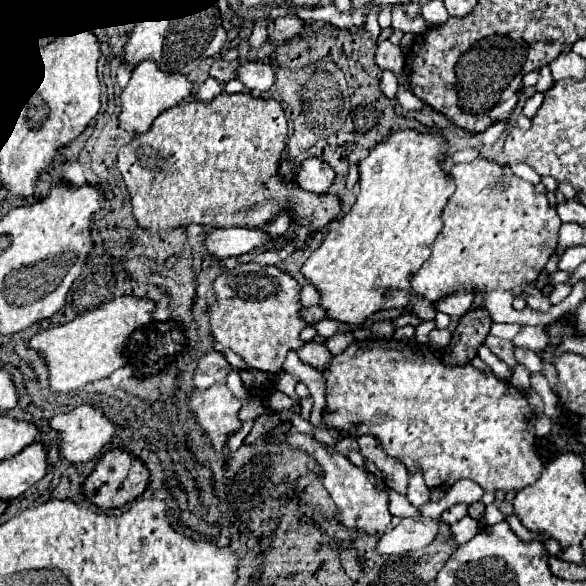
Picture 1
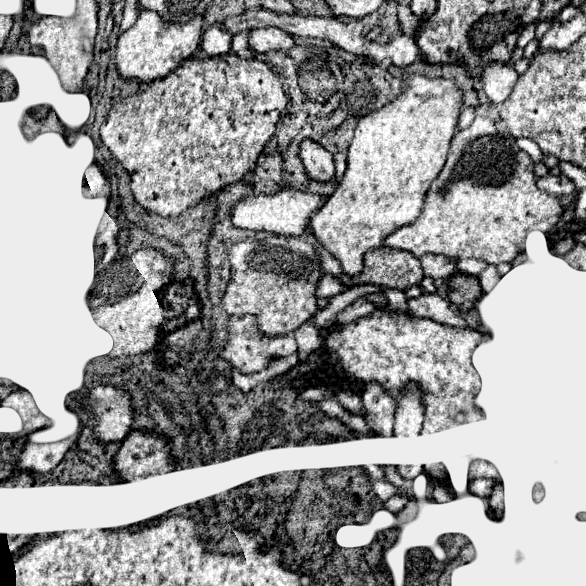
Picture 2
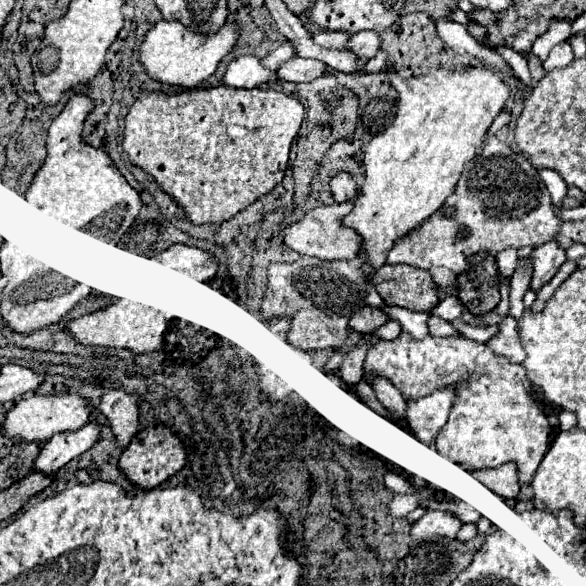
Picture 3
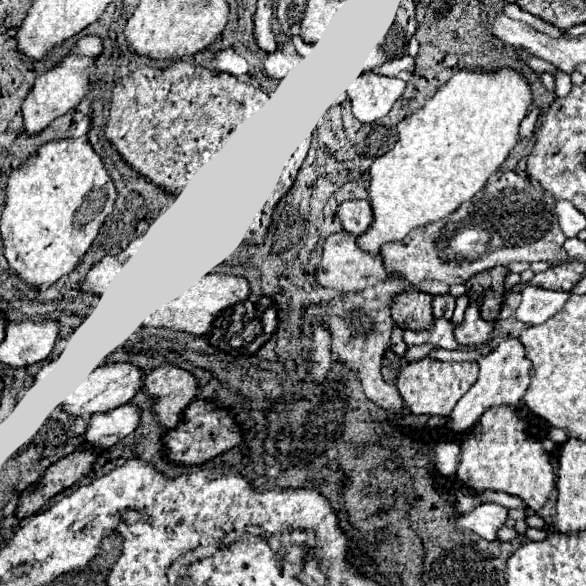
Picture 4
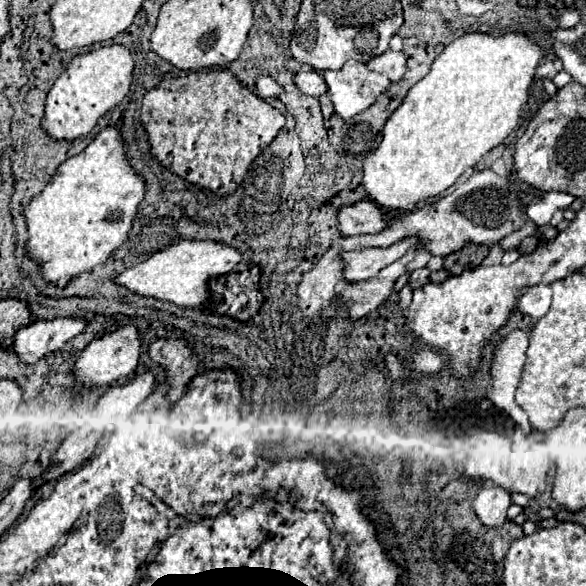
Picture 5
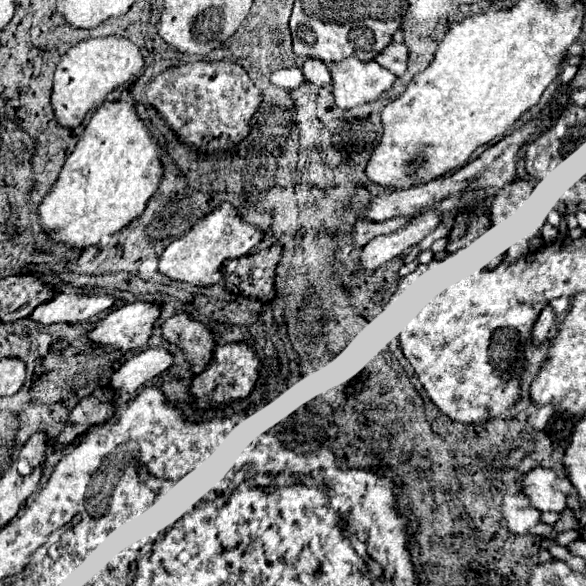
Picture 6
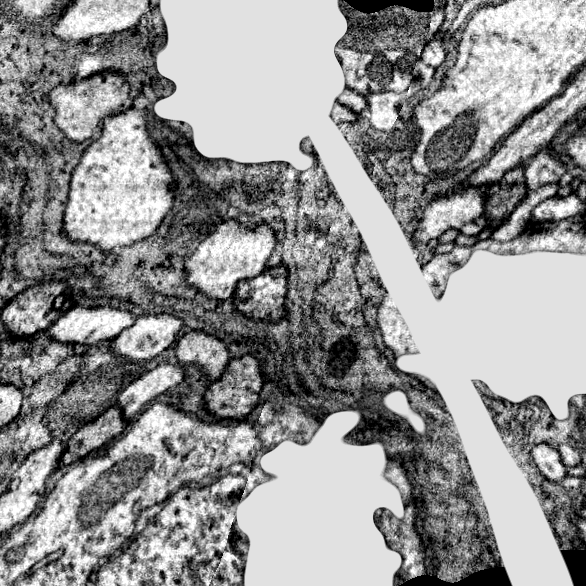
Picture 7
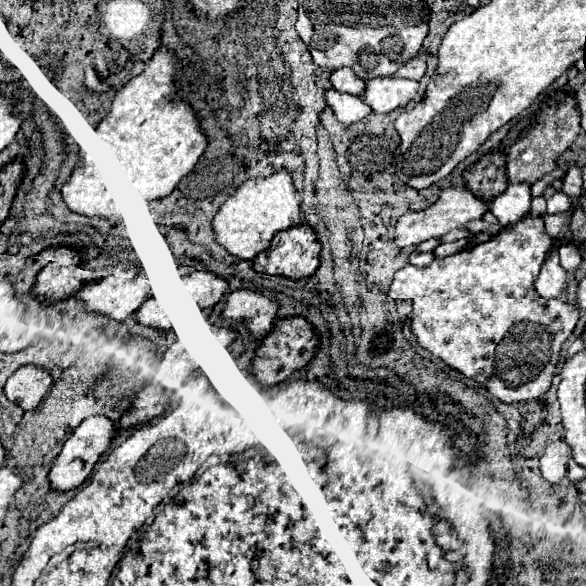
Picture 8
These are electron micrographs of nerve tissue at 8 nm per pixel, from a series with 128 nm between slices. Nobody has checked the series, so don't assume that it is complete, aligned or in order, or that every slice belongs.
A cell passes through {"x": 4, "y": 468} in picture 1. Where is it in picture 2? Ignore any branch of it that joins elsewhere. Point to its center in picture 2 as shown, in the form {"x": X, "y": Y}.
{"x": 45, "y": 451}

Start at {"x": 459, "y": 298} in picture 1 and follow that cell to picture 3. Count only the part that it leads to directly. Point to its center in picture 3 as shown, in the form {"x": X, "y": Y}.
{"x": 506, "y": 261}

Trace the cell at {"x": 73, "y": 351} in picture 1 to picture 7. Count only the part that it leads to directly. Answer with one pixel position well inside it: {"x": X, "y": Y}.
{"x": 233, "y": 253}

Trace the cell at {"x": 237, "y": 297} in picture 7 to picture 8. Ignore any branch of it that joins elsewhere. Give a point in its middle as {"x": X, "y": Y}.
{"x": 295, "y": 253}

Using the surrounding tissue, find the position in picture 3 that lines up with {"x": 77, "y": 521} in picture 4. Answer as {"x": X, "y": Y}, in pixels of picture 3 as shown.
{"x": 60, "y": 519}

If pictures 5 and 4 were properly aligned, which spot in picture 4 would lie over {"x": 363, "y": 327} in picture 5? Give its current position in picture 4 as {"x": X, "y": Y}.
{"x": 393, "y": 345}

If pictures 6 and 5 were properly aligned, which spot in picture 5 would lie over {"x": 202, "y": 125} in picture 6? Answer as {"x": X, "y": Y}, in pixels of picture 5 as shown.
{"x": 204, "y": 136}

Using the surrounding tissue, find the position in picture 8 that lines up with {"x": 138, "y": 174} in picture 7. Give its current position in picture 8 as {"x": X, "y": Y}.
{"x": 142, "y": 144}

